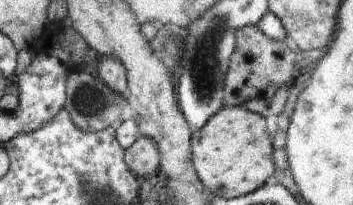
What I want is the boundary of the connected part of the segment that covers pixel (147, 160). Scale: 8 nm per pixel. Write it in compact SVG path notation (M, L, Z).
M138 137L128 149L124 150L124 161L138 179L147 178L158 172L160 159L156 143L148 137Z

